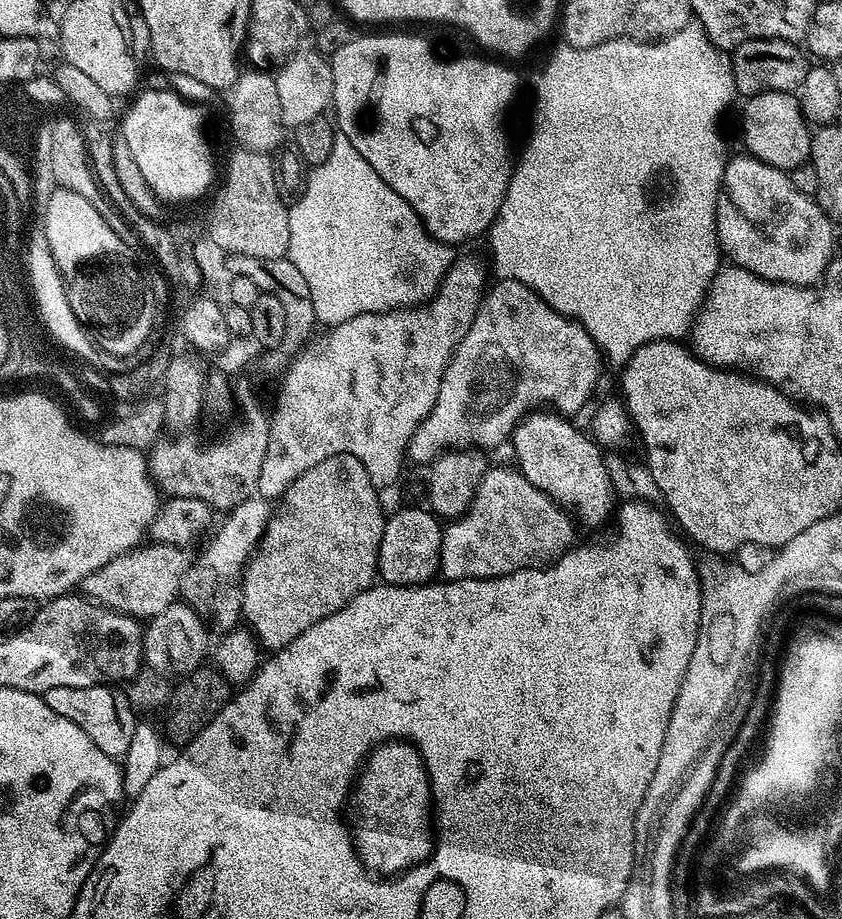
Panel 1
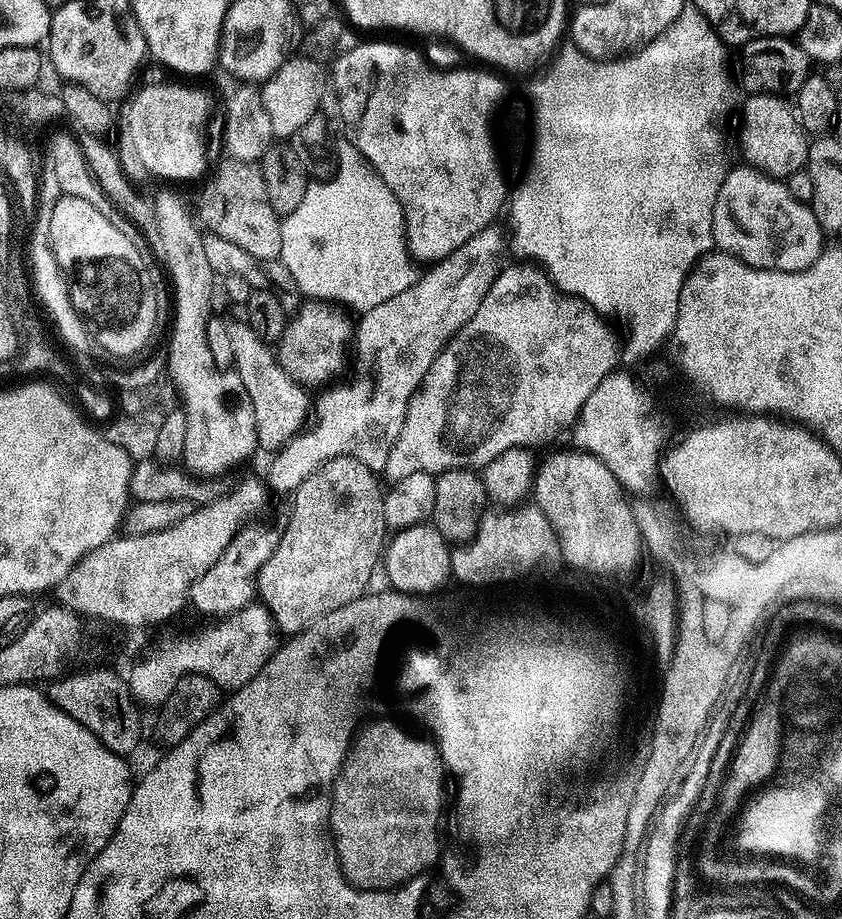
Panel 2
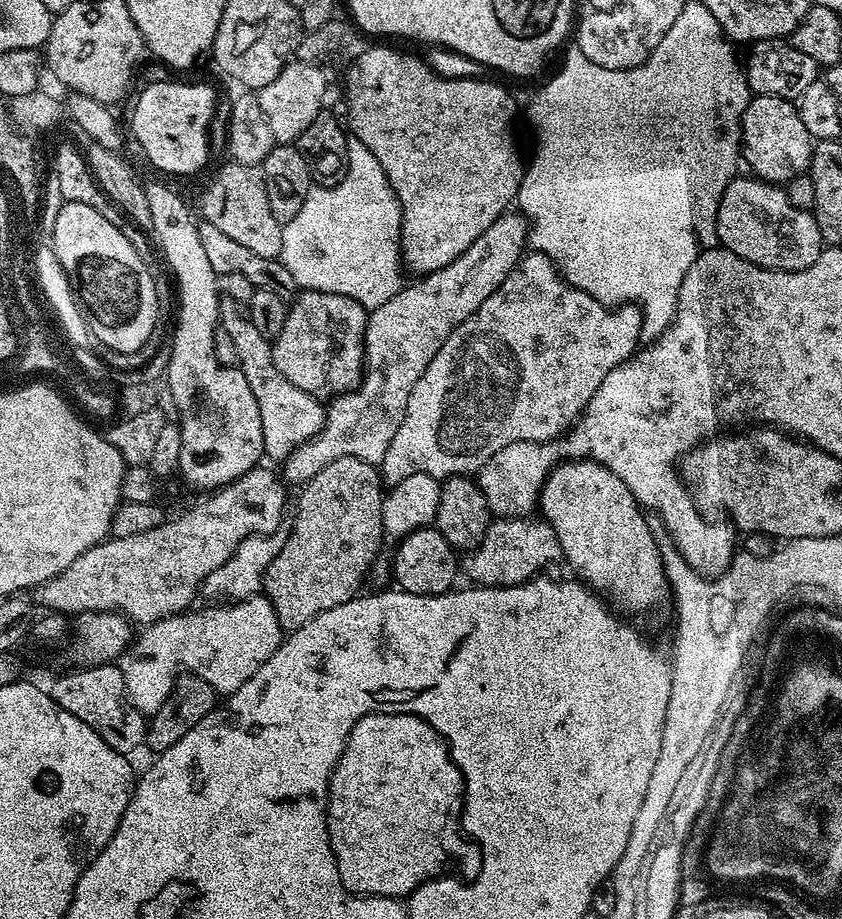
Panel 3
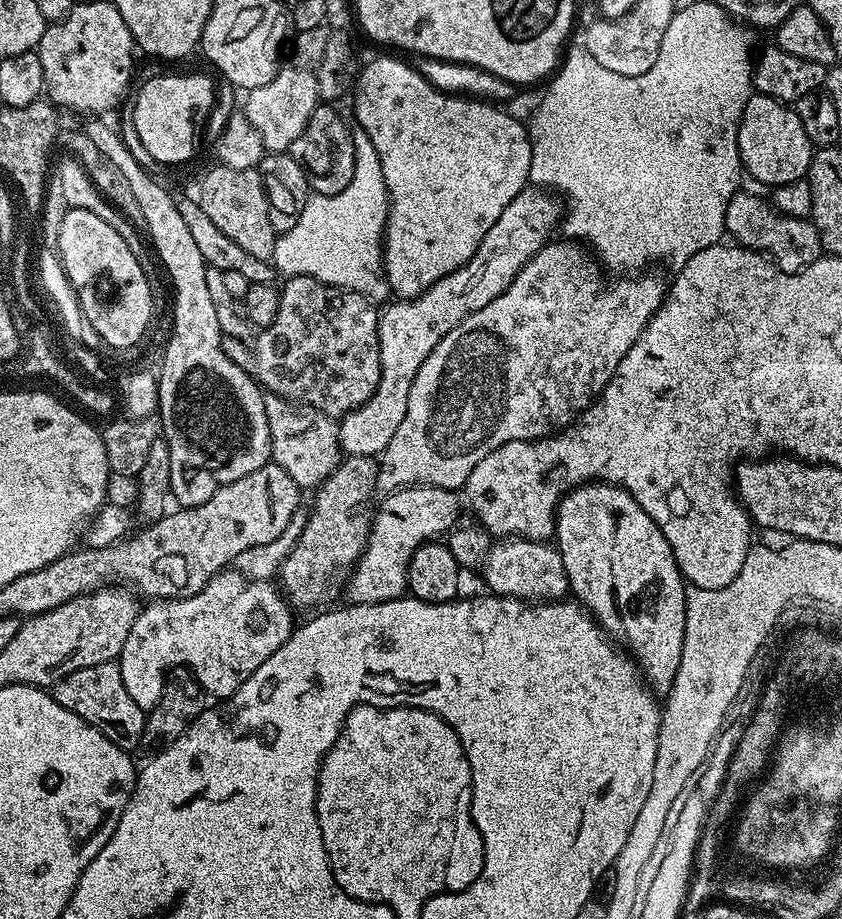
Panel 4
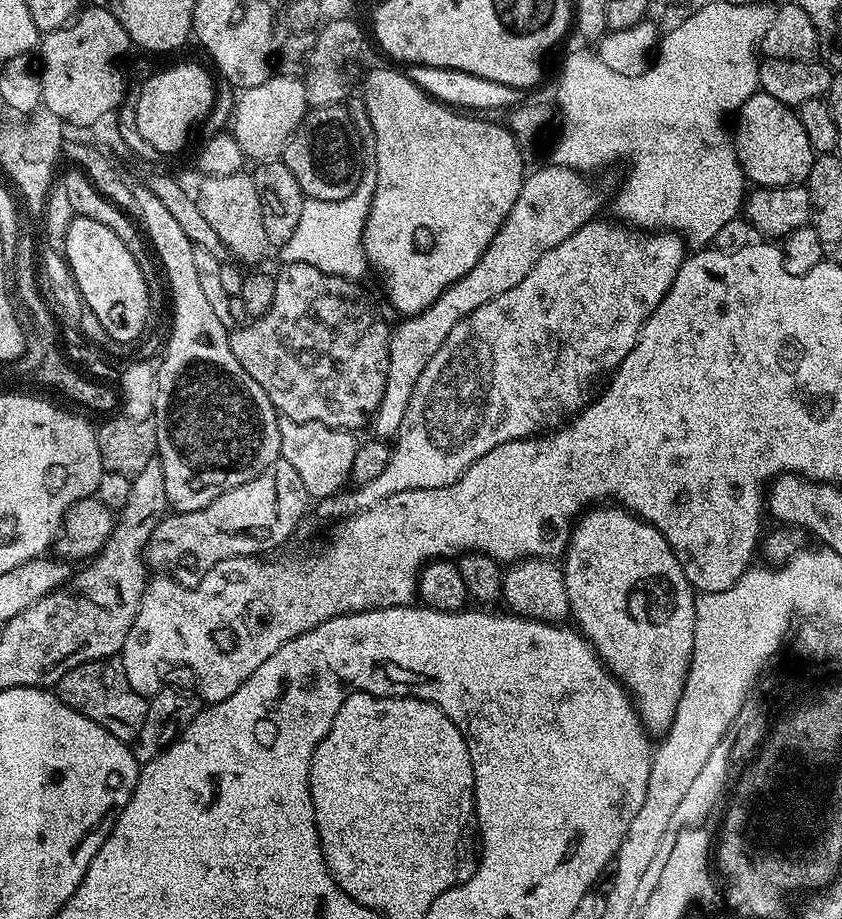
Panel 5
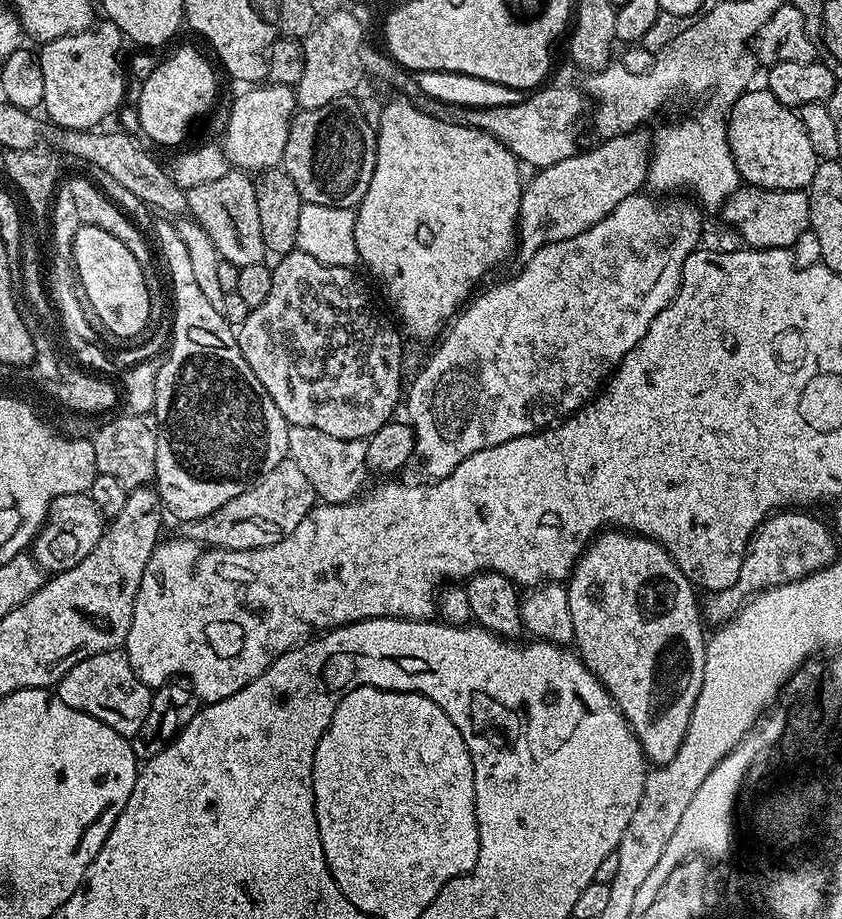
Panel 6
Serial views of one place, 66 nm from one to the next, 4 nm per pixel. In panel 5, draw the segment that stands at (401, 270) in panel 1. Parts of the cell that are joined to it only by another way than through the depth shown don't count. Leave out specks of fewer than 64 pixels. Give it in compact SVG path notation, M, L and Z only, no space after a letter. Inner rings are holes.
M365 171L358 182L354 194L342 198L338 202L305 199L301 218L290 242L279 249L278 254L284 264L306 262L310 266L318 266L326 274L341 276L347 280L359 281L363 272L369 271L368 259L364 253L364 227L368 211L376 189L375 171Z

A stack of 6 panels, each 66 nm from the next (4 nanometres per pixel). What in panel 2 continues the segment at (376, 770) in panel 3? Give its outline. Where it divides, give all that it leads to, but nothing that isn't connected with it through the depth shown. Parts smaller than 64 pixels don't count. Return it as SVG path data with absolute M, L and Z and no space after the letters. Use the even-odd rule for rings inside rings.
M380 718L377 724L372 724L368 729L365 727L353 739L352 747L348 750L348 757L344 759L344 765L340 767L340 774L336 778L332 790L332 818L330 821L330 835L336 846L336 854L340 858L340 869L344 871L344 877L351 884L365 890L391 890L399 888L408 880L417 879L436 859L440 856L440 815L444 812L444 780L446 781L446 769L440 761L440 752L435 743L423 735L411 736L404 728L391 724L391 719Z

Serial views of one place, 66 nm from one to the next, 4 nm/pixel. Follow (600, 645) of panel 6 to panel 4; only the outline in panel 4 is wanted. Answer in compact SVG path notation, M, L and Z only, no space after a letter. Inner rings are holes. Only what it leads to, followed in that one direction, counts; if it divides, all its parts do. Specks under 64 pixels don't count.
M585 482L561 496L556 508L554 544L560 549L562 566L566 566L571 595L609 637L621 636L628 643L627 651L648 688L656 694L667 694L672 689L674 674L678 674L678 662L682 662L686 581L670 550L670 542L666 542L654 518L634 502L626 489L616 484Z

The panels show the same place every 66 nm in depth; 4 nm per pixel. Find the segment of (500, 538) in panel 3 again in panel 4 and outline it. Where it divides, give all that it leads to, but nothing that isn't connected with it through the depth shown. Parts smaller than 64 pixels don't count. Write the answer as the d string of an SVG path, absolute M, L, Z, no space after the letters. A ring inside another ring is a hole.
M504 538L493 543L483 564L482 574L488 583L487 591L497 596L531 602L563 601L570 592L560 549L543 540Z

